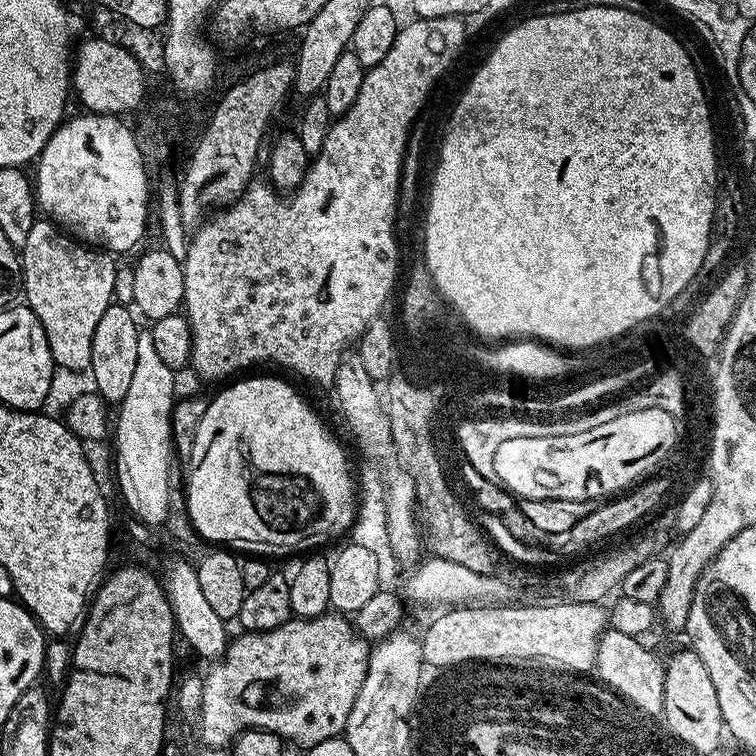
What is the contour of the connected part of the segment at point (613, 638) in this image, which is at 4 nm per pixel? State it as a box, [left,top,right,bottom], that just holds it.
[594,627,664,718]

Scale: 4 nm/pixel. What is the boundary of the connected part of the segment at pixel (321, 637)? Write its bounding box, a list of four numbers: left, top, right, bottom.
[198,614,370,750]

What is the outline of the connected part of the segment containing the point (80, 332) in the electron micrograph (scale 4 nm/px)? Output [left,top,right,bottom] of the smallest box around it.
[22,218,118,371]

